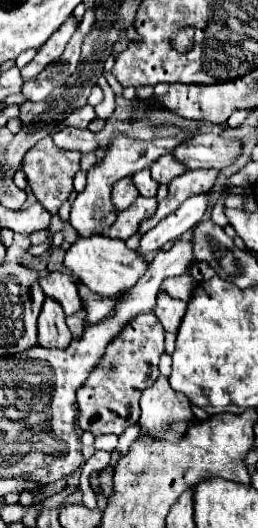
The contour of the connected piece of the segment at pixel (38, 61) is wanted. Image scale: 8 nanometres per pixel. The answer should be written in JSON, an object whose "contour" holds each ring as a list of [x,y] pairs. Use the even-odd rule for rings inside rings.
{"contour":[[[70,16],[70,18],[54,32],[54,36],[50,36],[50,38],[38,48],[36,56],[32,58],[32,62],[22,68],[22,78],[24,78],[24,80],[34,80],[36,74],[38,74],[40,70],[44,70],[46,64],[58,60],[58,58],[62,56],[62,52],[64,52],[64,46],[68,44],[68,40],[74,36],[76,30],[78,30],[78,20],[76,20],[74,16]]]}

